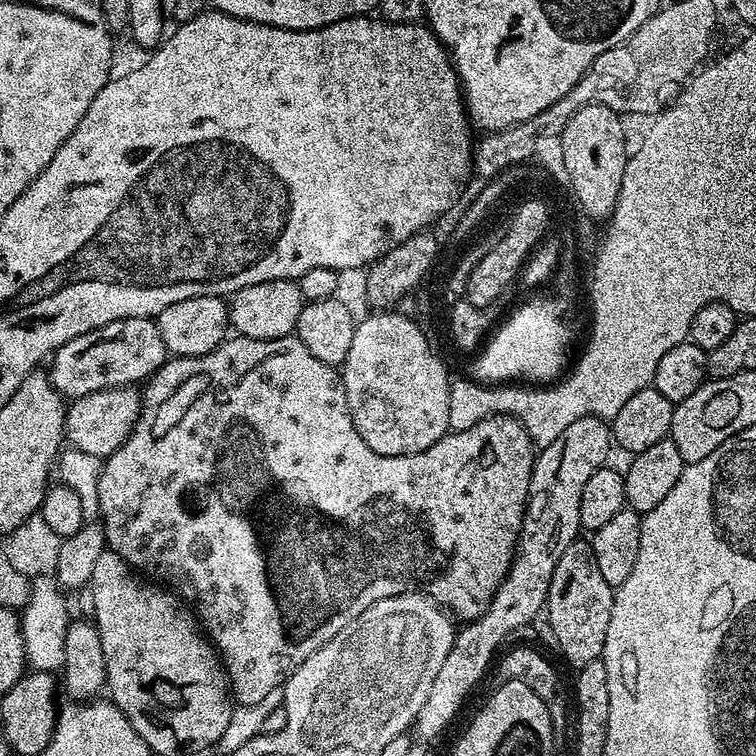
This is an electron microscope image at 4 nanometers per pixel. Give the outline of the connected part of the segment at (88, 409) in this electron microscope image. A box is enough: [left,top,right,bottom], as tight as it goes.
[64,386,142,458]

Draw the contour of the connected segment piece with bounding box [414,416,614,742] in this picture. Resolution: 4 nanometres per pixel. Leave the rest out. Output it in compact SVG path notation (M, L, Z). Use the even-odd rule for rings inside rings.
M587 416L578 418L578 422L570 422L570 426L566 426L550 446L539 449L536 465L532 467L520 539L508 575L493 594L488 609L477 620L465 623L457 631L450 654L446 654L446 662L442 662L442 670L438 670L430 686L430 694L416 715L414 732L420 735L417 737L421 741L435 741L435 736L447 730L448 723L459 714L464 699L483 678L484 671L486 676L494 657L501 651L500 643L519 628L526 627L539 612L541 615L545 611L554 566L558 566L562 550L566 550L566 546L570 546L570 542L578 539L582 532L578 514L582 507L582 489L599 468L609 463L608 451L613 451L613 448L609 421Z

